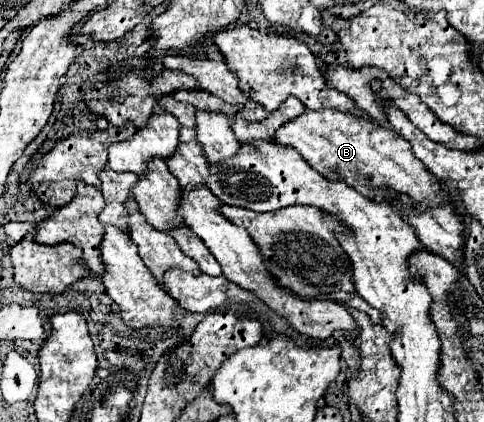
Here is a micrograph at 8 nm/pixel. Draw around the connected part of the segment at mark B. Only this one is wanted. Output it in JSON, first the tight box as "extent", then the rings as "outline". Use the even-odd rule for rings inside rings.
{"extent":[274,109,450,209],"outline":[[[332,109],[306,111],[280,127],[274,139],[280,145],[294,147],[310,163],[310,167],[326,179],[346,181],[350,187],[360,191],[364,197],[372,197],[374,201],[386,201],[388,193],[406,193],[420,209],[450,201],[448,193],[442,191],[442,183],[438,183],[424,163],[414,157],[410,143],[392,129],[372,121]]]}

